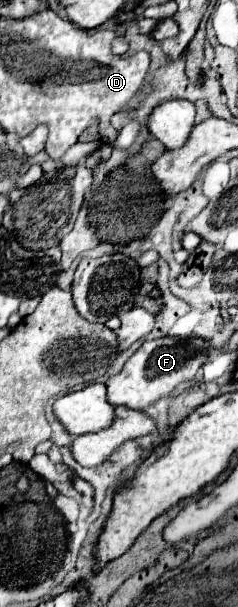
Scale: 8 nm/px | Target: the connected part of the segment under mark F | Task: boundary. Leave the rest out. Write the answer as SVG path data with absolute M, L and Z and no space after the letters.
M160 337L144 341L142 347L126 361L124 369L106 381L108 401L112 405L126 405L130 409L146 409L158 399L172 395L180 383L194 379L206 361L204 355L208 355L208 343L204 343L204 339Z

